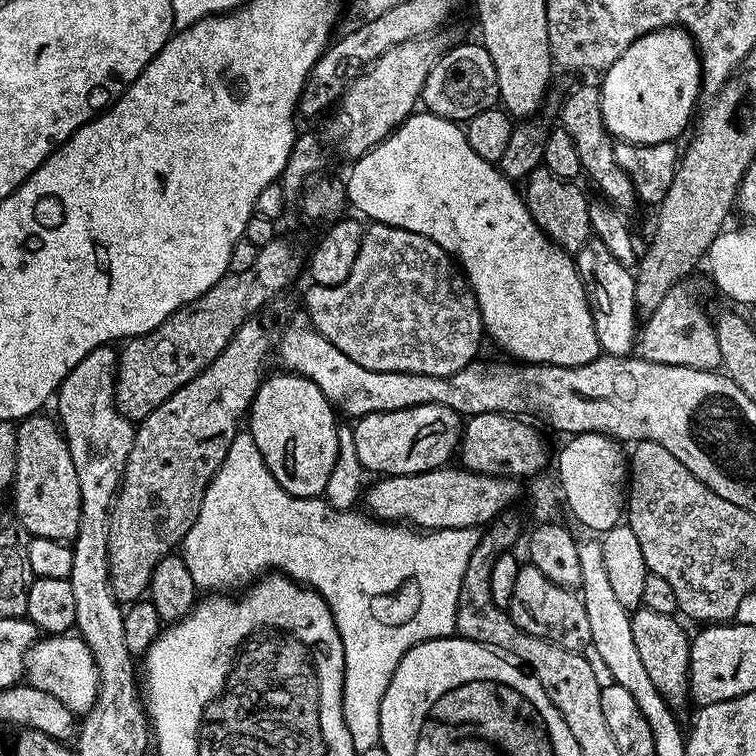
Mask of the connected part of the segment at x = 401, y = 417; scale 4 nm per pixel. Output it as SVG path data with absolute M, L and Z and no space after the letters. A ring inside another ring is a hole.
M423 404L402 410L389 412L375 412L359 417L352 428L354 434L354 447L358 450L358 462L362 462L365 473L377 472L377 477L385 476L413 476L429 472L435 468L443 468L448 460L457 455L462 435L461 413L450 410L446 406L437 404Z

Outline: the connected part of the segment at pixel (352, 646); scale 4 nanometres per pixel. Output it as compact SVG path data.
M237 431L234 442L230 442L230 450L226 450L226 458L222 466L214 474L214 478L208 484L206 494L202 498L202 506L198 510L198 518L194 518L194 526L184 536L182 555L186 562L186 570L190 570L190 578L194 578L197 589L209 588L212 594L220 594L223 588L243 589L251 585L257 578L263 577L271 570L276 574L283 574L289 580L295 580L306 588L313 588L330 606L334 622L338 626L338 634L344 651L344 689L342 690L342 714L346 722L346 730L350 730L352 745L357 754L362 750L370 750L380 743L380 711L382 710L382 698L386 694L386 686L390 686L394 670L400 665L402 657L408 655L408 651L416 645L427 640L442 640L451 637L456 630L456 607L458 606L458 590L462 586L462 574L466 574L466 562L470 562L470 554L474 554L474 546L478 546L481 529L479 527L466 529L438 529L436 531L417 530L403 523L389 523L375 519L363 511L353 510L339 512L330 507L323 498L311 496L310 498L298 498L290 495L270 474L266 462L260 457L258 446L254 442L251 431Z

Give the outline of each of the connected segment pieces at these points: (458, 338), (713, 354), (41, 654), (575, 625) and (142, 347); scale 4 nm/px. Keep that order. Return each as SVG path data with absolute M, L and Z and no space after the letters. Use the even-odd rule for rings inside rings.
M375 222L369 223L364 229L362 246L358 250L358 258L354 258L354 266L350 266L350 274L346 282L335 284L334 286L322 286L321 284L312 284L309 292L304 296L306 315L316 327L346 358L358 362L358 366L366 366L366 370L375 372L409 372L410 374L424 374L426 376L449 376L458 370L462 370L467 364L473 363L477 359L476 351L480 348L480 339L485 339L486 333L484 323L480 317L480 307L476 301L476 295L472 293L472 288L461 269L457 267L451 256L443 252L437 244L430 242L422 234L414 234L410 230L402 230L394 226L386 226Z
M688 282L676 284L662 298L658 310L643 321L638 332L638 352L643 359L666 366L690 366L707 372L721 367L716 326L711 315L704 313L700 300Z
M48 634L37 639L24 659L24 676L32 688L54 694L73 714L91 710L98 694L98 670L84 640L76 634Z
M521 566L518 570L518 583L514 586L510 615L523 632L549 640L551 644L557 644L571 652L580 652L591 645L590 625L583 600L573 589L550 582L550 578L546 578L546 574L537 568Z
M277 238L271 240L266 246L258 249L254 258L254 266L250 270L241 272L228 272L206 294L202 294L194 302L180 307L160 326L146 335L132 337L119 351L116 370L116 407L128 420L139 422L153 413L166 400L178 391L186 382L193 380L200 372L226 350L229 342L236 337L244 321L255 317L259 308L264 308L275 296L280 296L302 272L302 260L300 264L300 252L288 240Z

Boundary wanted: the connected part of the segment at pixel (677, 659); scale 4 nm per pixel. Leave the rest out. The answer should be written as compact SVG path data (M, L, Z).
M639 607L632 612L632 629L634 630L634 646L638 646L638 654L642 658L642 666L646 674L650 674L650 682L659 690L661 696L673 706L679 706L684 696L689 695L688 671L690 670L690 632L676 621L675 615L658 614L658 610Z

